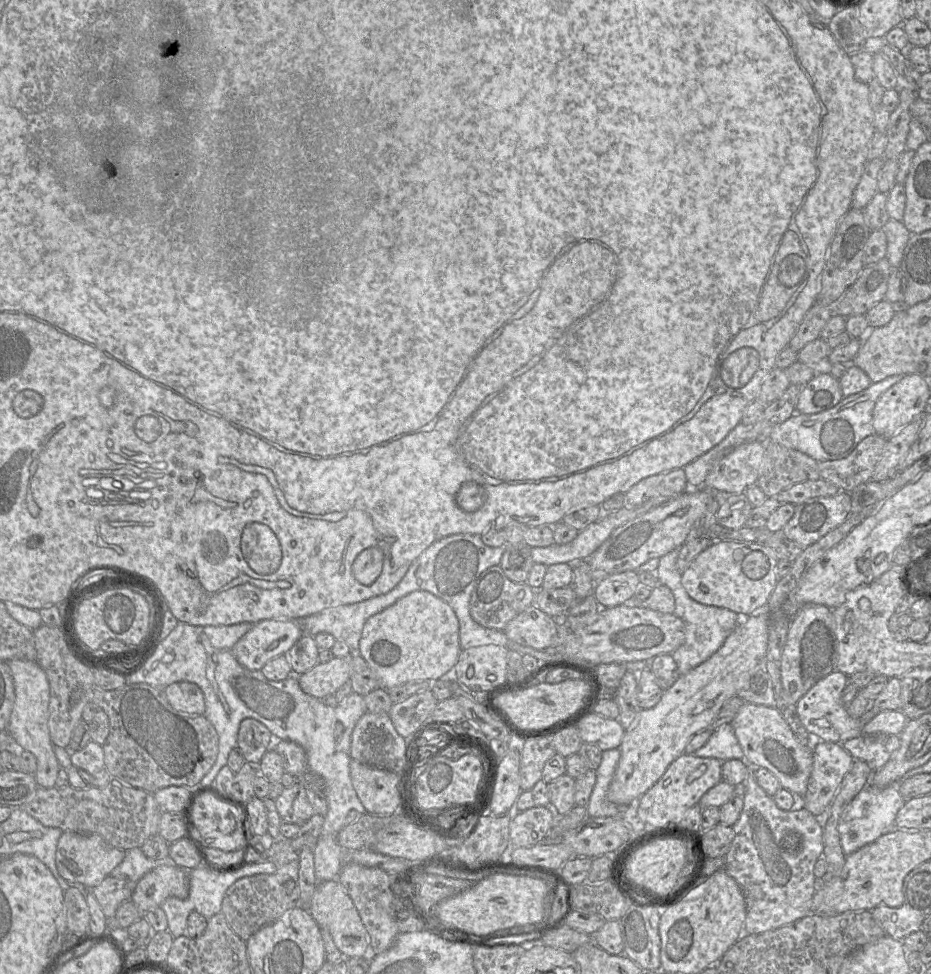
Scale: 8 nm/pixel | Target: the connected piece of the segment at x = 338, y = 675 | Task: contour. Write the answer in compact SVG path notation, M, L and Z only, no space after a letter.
M351 650L349 655L335 657L327 662L318 662L313 668L298 677L302 690L318 699L334 694L344 683L350 680Z

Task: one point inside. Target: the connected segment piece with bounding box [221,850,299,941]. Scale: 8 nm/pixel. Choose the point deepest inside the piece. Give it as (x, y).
(252, 902)

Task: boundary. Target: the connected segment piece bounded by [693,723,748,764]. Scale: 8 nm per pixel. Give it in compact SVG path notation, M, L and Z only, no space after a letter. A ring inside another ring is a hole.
M723 724L716 729L707 743L693 754L697 757L715 758L721 762L739 759L748 764L744 752L735 736L732 724Z

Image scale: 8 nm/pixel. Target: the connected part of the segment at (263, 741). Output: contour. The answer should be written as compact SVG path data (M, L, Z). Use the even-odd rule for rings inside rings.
M245 718L240 722L237 746L241 749L246 762L258 765L274 741L273 734L260 721L254 718Z

